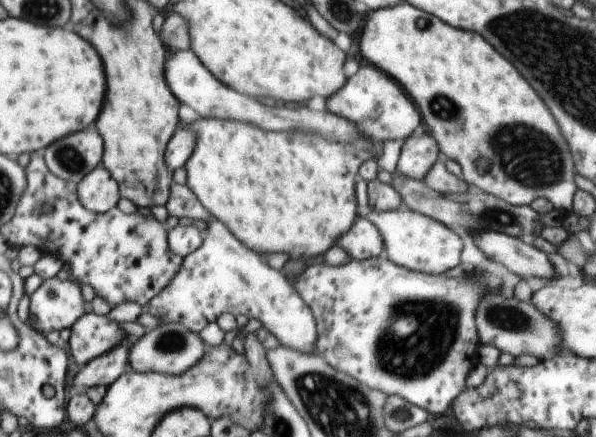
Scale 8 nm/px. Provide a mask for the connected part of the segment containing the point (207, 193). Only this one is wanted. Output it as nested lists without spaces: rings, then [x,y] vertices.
[[[197,119],[183,125],[197,137],[195,151],[187,160],[186,184],[207,211],[219,219],[251,251],[289,253],[297,261],[309,261],[323,255],[341,235],[354,226],[355,175],[367,161],[376,161],[383,143],[375,143],[372,151],[363,151],[345,143],[327,141],[321,135],[301,131],[263,131],[251,123],[224,119]]]

